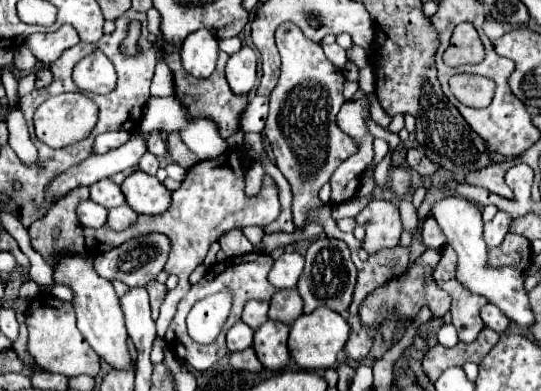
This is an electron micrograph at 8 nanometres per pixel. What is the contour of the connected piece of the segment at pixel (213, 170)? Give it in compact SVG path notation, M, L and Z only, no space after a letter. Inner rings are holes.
M229 149L229 151L225 151L223 157L201 161L193 169L189 169L181 187L177 191L173 191L173 203L163 215L155 215L155 217L139 215L139 219L133 227L119 231L119 233L109 229L107 225L103 225L101 229L85 229L85 245L91 253L119 247L121 243L125 243L137 235L163 233L169 237L171 253L169 253L169 259L165 263L164 271L177 275L179 285L167 293L167 297L161 305L161 313L157 317L157 335L159 337L165 337L165 331L167 331L167 327L169 327L169 323L177 311L177 303L191 289L189 275L193 273L193 269L197 265L203 263L211 243L217 241L225 231L229 231L233 227L247 227L247 225L265 227L279 217L281 205L277 199L277 185L269 175L265 175L263 187L261 187L257 197L247 197L243 193L243 185L245 185L243 153L239 149ZM235 217L241 217L241 219L235 219Z

